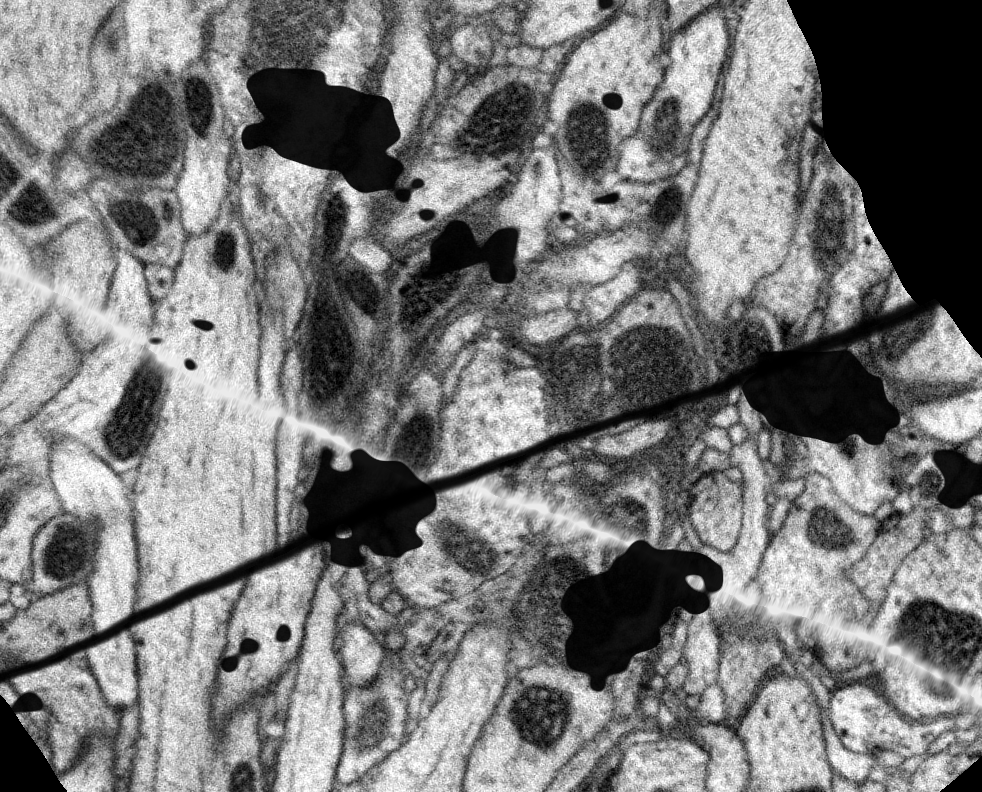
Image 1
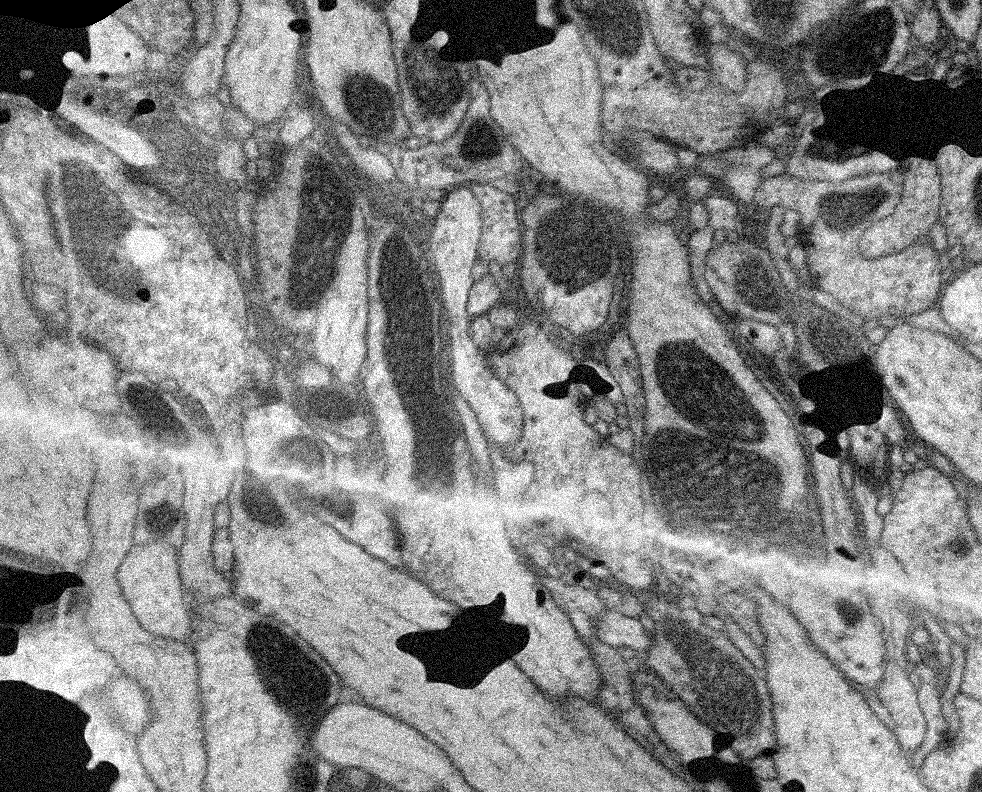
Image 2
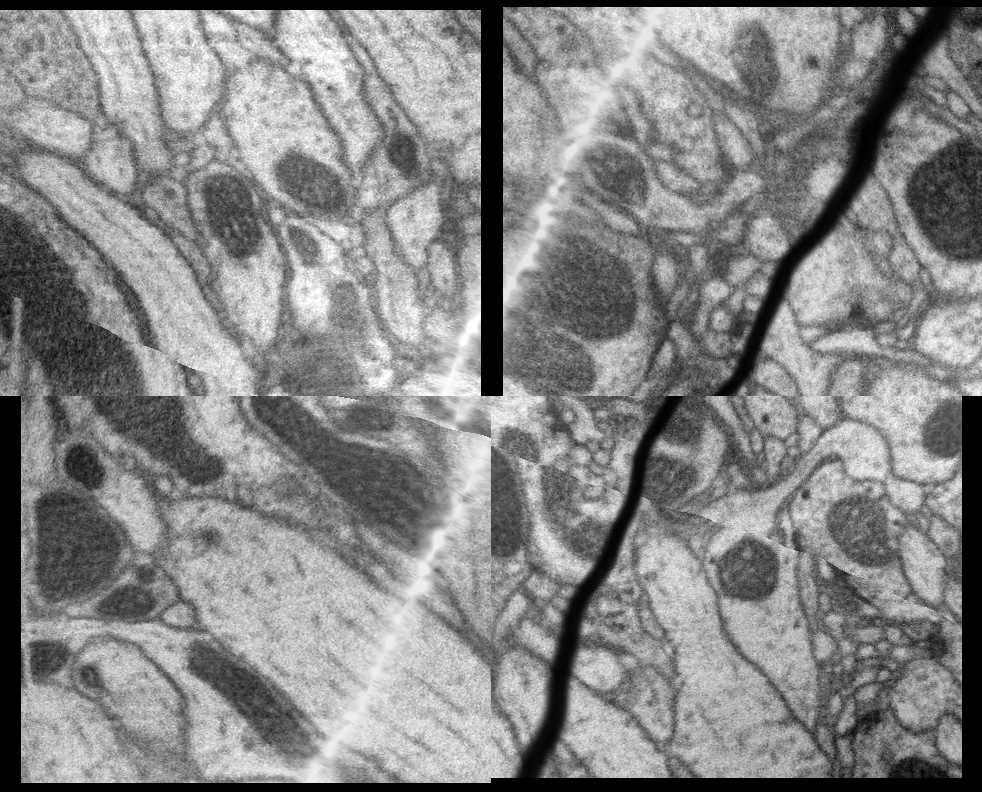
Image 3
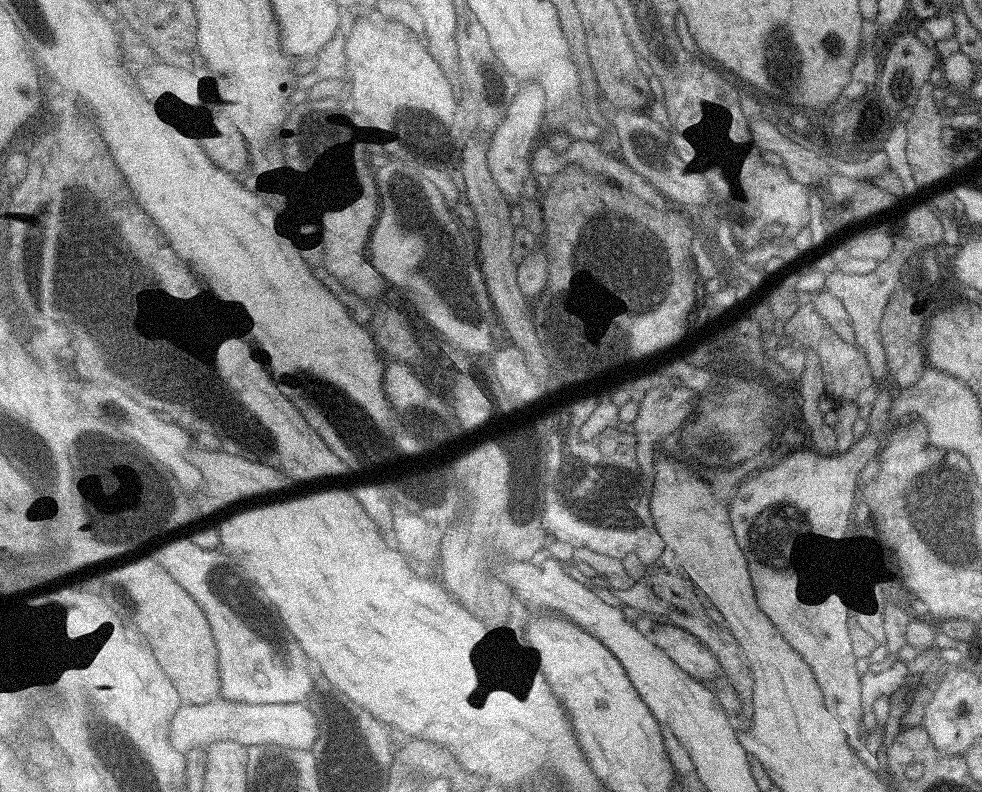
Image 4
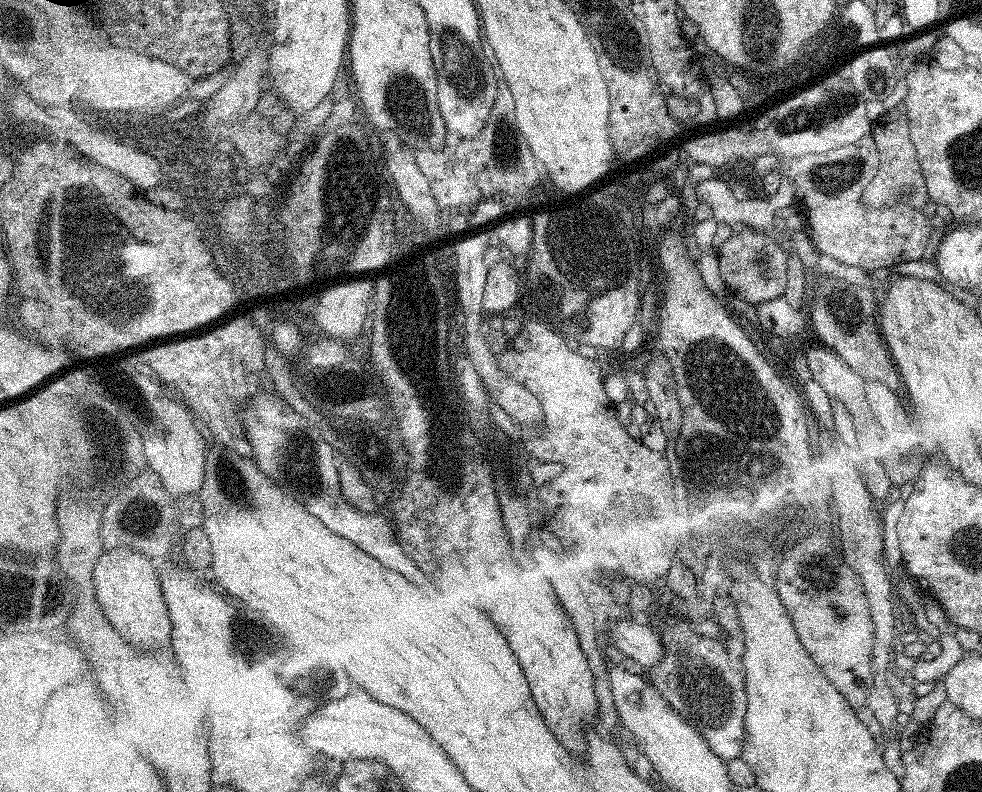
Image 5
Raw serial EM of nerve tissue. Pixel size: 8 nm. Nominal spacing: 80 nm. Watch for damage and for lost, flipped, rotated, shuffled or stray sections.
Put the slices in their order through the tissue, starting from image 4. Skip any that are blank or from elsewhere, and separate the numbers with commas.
4, 3, 1, 5, 2

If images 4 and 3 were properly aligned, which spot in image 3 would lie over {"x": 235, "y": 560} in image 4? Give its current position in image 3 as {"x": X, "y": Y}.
{"x": 212, "y": 634}

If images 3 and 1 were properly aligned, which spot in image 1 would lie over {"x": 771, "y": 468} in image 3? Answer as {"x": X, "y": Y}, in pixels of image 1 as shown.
{"x": 655, "y": 698}

